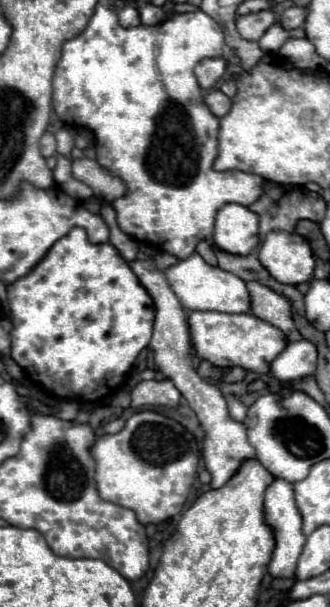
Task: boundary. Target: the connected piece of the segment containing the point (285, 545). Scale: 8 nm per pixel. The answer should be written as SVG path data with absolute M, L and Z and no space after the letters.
M276 478L272 482L272 486L268 486L266 490L266 502L264 502L264 510L266 510L266 522L270 524L270 528L274 530L274 538L276 538L276 550L272 554L272 560L270 560L270 566L268 566L268 572L274 576L274 578L290 578L294 580L296 574L296 562L298 562L298 556L302 552L302 546L306 542L306 536L302 534L302 516L296 508L296 502L294 502L294 492L292 492L292 484L286 482L286 480L280 480Z

